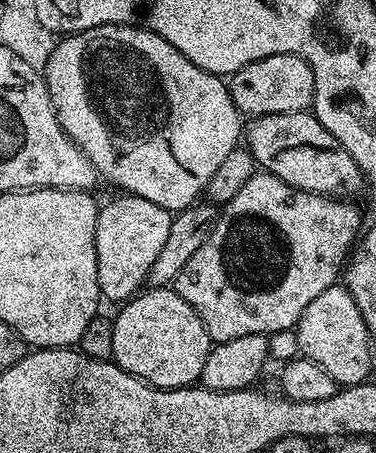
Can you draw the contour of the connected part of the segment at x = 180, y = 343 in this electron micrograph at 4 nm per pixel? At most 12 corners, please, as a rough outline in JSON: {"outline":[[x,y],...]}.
{"outline":[[171,286],[113,316],[113,360],[154,388],[189,388],[213,347]]}

